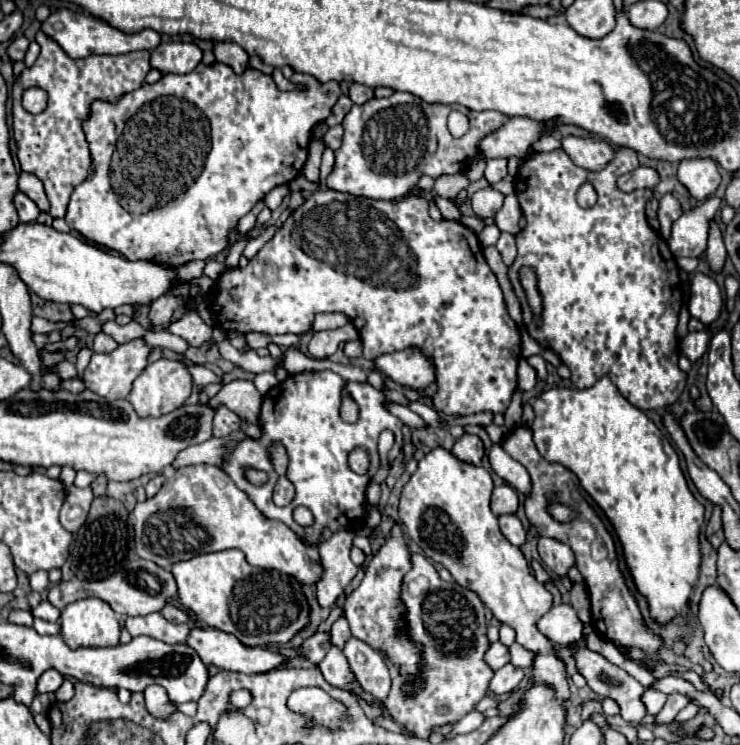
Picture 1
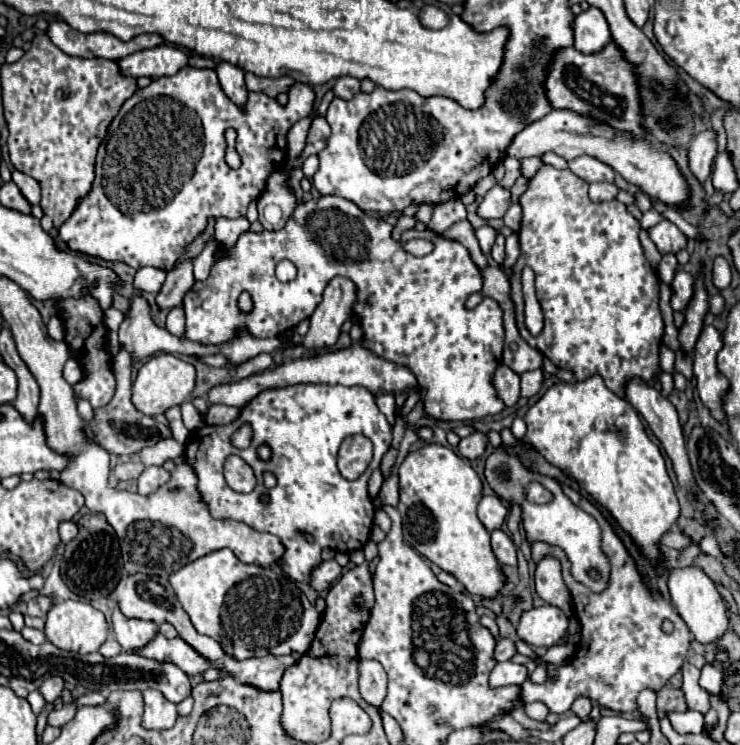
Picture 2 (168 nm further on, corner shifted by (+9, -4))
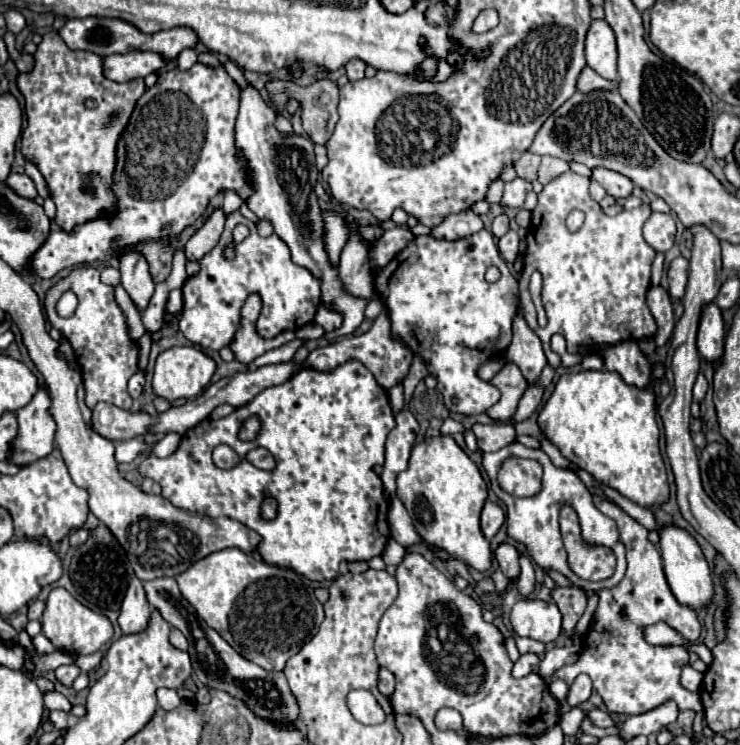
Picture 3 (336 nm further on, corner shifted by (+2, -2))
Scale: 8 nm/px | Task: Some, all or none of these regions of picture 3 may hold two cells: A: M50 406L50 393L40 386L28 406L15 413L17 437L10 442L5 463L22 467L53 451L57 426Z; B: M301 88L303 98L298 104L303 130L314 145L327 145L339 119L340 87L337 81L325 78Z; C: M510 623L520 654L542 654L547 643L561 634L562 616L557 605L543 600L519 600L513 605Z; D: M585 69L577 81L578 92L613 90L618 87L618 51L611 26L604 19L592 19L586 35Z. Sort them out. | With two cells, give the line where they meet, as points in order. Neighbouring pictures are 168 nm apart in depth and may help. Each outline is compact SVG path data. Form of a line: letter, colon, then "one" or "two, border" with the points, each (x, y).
A: one
B: one
C: two, border (515, 636), (530, 637), (541, 641), (545, 645)
D: two, border (585, 65), (594, 69), (601, 76), (616, 82)

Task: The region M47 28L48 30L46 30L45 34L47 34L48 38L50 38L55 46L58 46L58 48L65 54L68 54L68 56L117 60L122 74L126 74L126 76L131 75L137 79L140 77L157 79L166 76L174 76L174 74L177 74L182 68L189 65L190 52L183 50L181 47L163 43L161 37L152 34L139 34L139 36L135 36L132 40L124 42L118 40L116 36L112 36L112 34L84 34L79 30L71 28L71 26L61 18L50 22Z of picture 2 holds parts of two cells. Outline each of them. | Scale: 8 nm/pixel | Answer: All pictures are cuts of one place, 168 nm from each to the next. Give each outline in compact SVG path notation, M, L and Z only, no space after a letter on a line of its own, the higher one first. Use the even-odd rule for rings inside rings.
M64 19L50 22L45 34L51 42L68 56L79 58L106 58L121 60L134 52L163 44L163 39L152 34L139 34L124 42L107 33L84 34L71 28Z
M163 43L134 52L117 61L122 74L126 76L157 79L177 74L189 65L189 55L190 52L181 47Z

